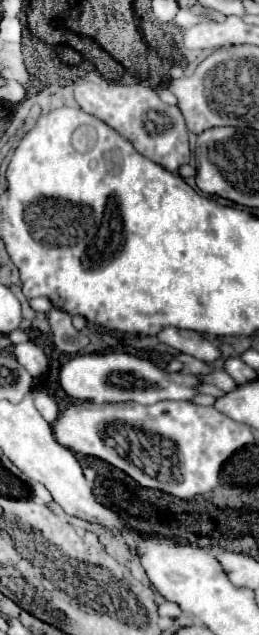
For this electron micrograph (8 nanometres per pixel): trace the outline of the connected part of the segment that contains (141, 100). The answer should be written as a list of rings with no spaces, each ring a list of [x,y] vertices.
[[[79,81],[75,85],[75,99],[85,113],[107,123],[119,135],[129,139],[141,155],[155,161],[163,169],[177,173],[183,163],[189,163],[189,157],[191,157],[189,135],[187,135],[187,127],[181,111],[177,107],[165,105],[149,85],[145,83],[117,85],[107,81],[97,85],[89,81]]]

